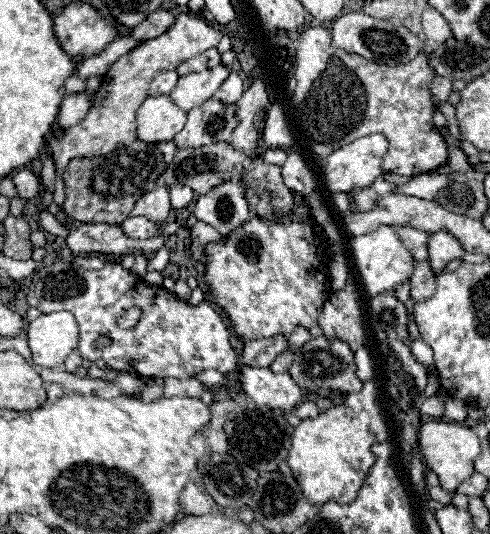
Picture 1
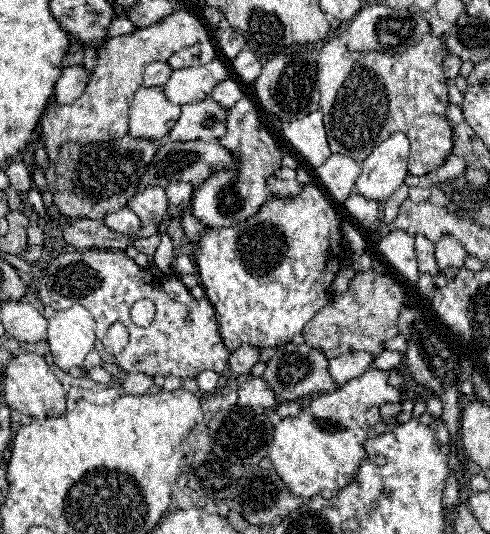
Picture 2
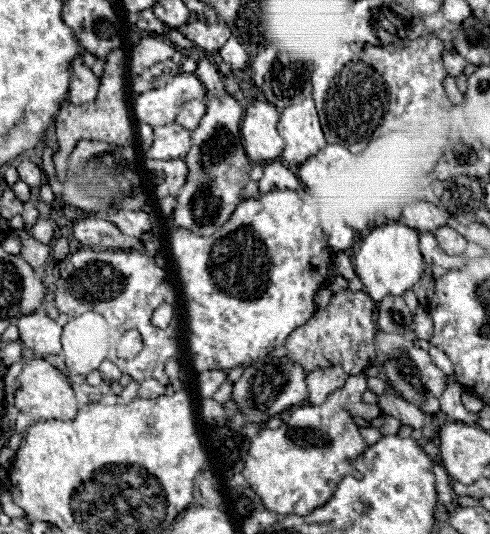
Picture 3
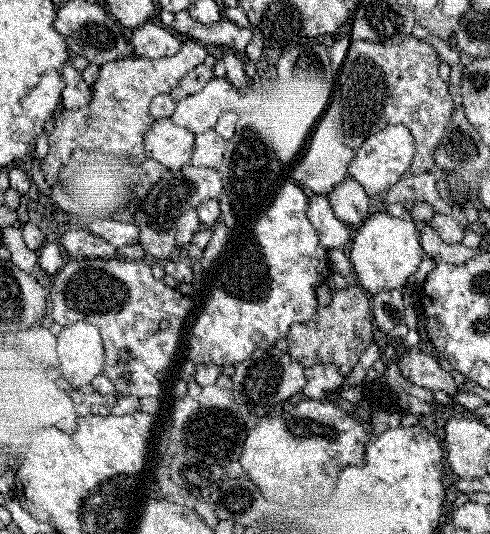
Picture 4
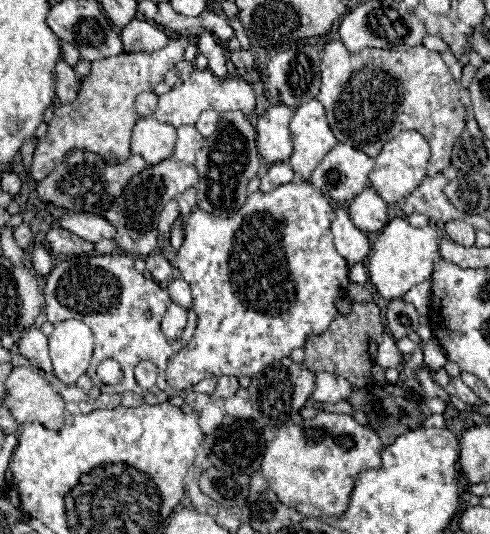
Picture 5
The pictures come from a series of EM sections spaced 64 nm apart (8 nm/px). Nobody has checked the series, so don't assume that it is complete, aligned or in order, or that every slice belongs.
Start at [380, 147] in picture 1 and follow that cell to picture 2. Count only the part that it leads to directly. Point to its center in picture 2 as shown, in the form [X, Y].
[384, 170]

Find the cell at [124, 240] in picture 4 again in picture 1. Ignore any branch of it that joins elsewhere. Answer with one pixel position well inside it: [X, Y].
[137, 228]

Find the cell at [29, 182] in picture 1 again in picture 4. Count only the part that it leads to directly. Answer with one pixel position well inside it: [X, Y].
[19, 181]

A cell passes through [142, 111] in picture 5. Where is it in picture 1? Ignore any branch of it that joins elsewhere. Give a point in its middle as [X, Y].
[165, 83]

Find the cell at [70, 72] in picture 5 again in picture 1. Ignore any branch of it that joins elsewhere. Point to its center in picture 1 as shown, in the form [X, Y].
[75, 108]

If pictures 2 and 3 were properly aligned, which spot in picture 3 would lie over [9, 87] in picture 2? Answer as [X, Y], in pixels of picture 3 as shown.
[21, 90]

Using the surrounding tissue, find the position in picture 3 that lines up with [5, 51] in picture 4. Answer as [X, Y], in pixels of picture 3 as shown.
[14, 46]

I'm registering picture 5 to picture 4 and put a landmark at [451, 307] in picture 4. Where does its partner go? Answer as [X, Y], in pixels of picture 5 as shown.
[464, 312]

